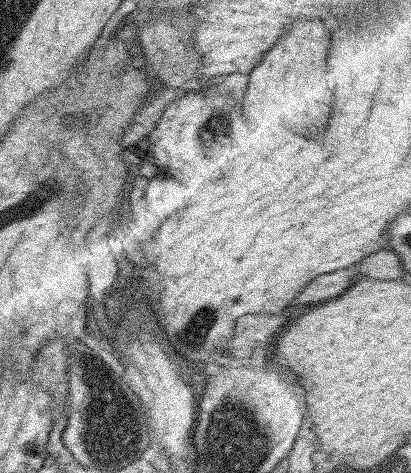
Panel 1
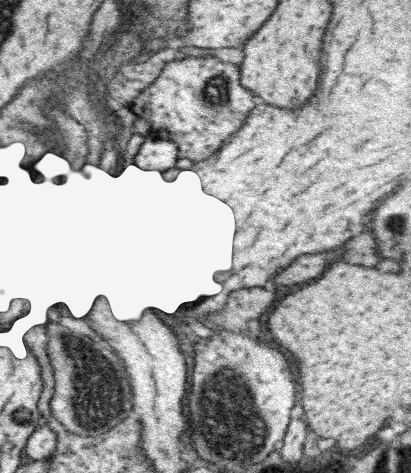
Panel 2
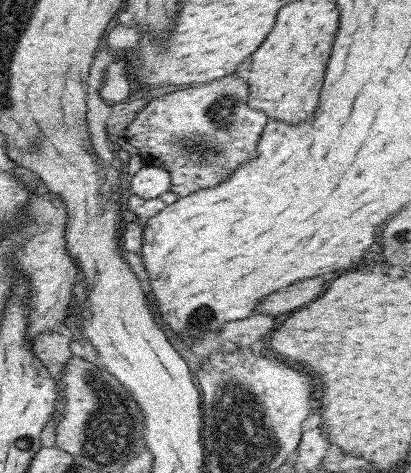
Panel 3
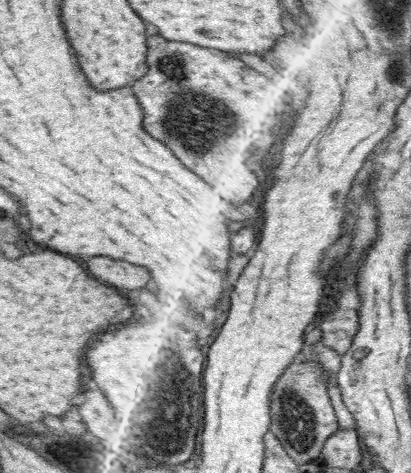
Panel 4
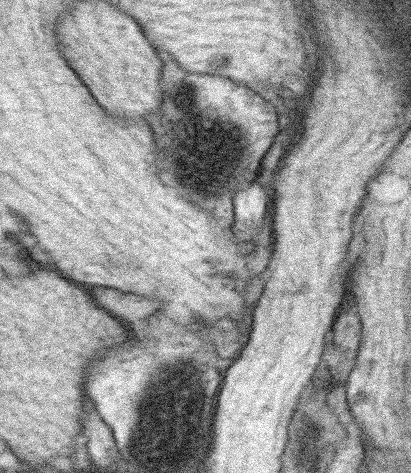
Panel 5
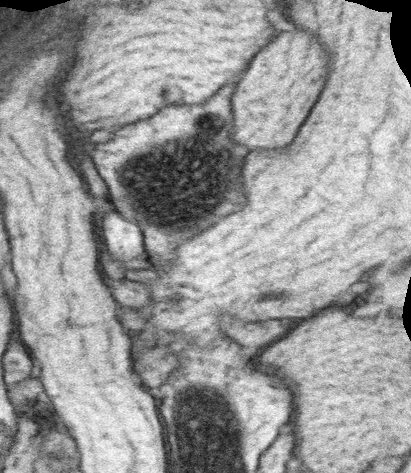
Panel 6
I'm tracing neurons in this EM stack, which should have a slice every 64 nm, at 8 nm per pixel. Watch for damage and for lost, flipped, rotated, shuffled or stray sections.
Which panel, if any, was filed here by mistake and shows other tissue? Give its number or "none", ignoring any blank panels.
none

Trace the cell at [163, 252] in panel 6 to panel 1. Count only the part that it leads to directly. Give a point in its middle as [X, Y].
[203, 141]

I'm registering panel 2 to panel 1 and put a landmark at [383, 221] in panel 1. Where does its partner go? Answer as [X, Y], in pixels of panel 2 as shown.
[366, 200]

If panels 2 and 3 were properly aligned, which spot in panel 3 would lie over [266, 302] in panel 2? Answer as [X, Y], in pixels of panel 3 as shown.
[267, 329]

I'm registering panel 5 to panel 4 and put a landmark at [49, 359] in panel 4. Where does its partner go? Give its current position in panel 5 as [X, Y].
[55, 397]

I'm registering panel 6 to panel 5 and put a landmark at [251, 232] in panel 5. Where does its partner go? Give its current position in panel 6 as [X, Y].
[124, 258]

